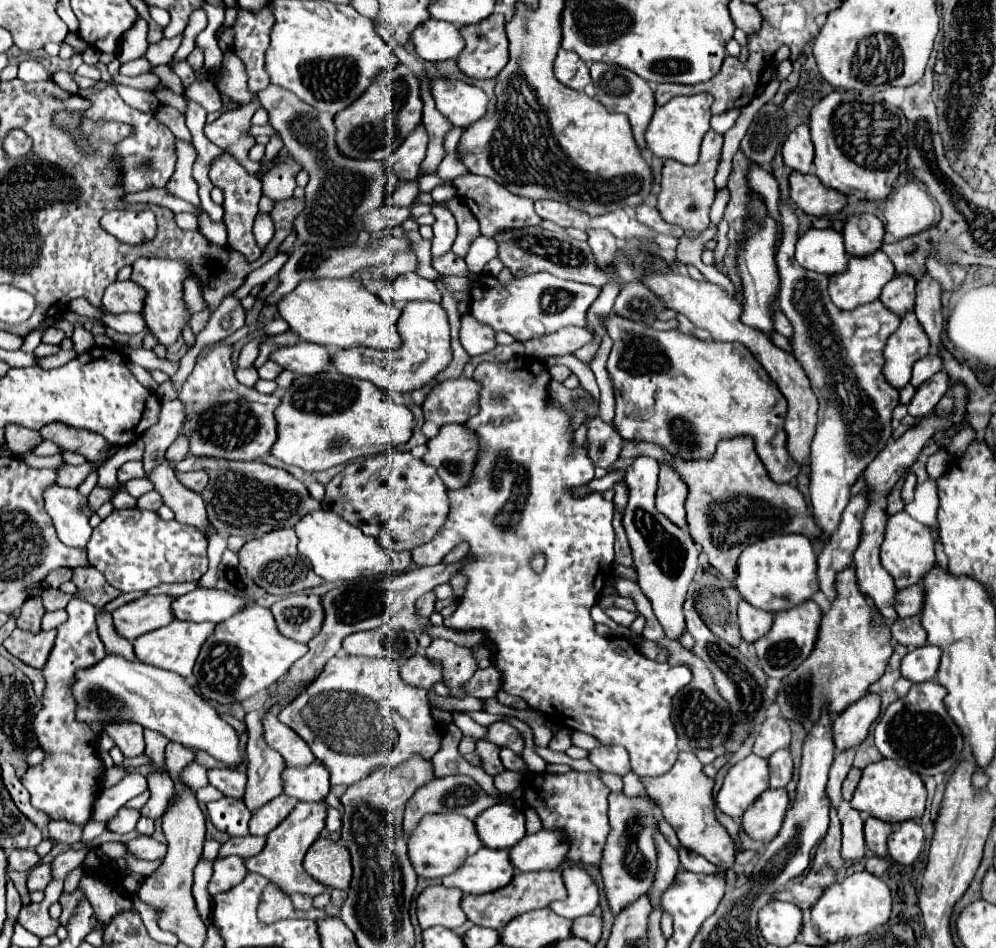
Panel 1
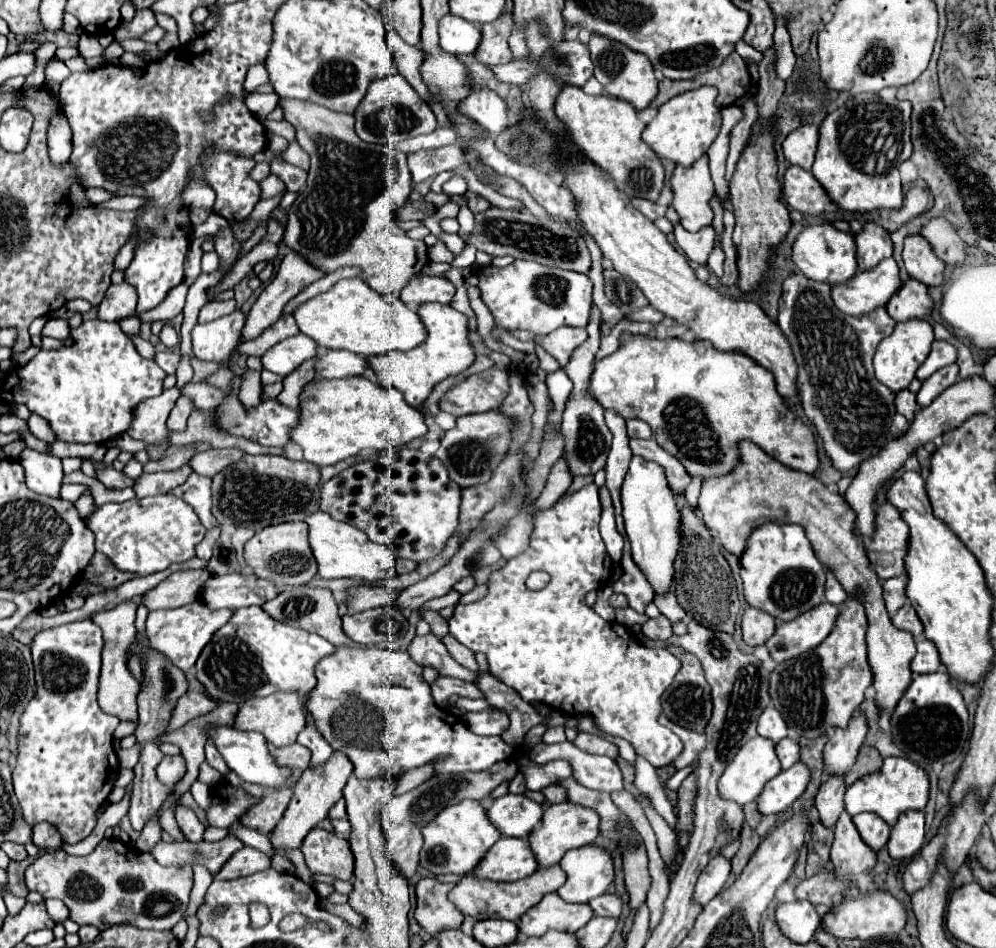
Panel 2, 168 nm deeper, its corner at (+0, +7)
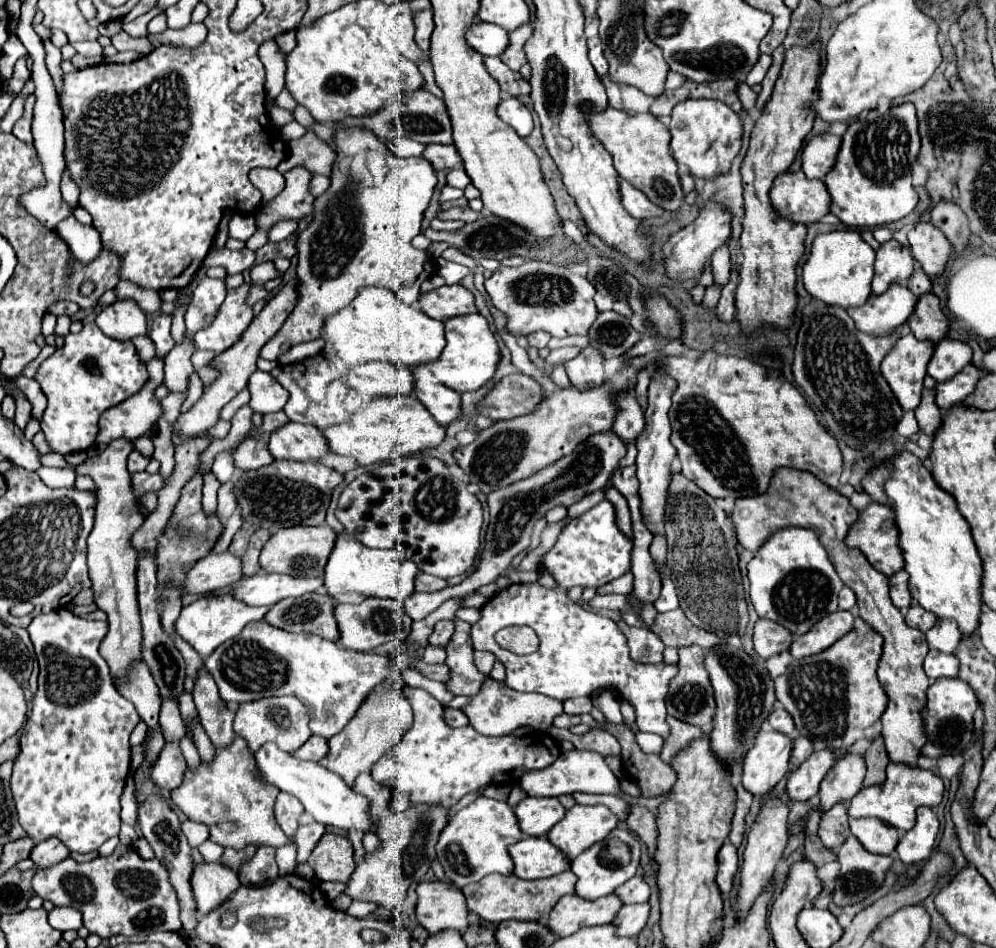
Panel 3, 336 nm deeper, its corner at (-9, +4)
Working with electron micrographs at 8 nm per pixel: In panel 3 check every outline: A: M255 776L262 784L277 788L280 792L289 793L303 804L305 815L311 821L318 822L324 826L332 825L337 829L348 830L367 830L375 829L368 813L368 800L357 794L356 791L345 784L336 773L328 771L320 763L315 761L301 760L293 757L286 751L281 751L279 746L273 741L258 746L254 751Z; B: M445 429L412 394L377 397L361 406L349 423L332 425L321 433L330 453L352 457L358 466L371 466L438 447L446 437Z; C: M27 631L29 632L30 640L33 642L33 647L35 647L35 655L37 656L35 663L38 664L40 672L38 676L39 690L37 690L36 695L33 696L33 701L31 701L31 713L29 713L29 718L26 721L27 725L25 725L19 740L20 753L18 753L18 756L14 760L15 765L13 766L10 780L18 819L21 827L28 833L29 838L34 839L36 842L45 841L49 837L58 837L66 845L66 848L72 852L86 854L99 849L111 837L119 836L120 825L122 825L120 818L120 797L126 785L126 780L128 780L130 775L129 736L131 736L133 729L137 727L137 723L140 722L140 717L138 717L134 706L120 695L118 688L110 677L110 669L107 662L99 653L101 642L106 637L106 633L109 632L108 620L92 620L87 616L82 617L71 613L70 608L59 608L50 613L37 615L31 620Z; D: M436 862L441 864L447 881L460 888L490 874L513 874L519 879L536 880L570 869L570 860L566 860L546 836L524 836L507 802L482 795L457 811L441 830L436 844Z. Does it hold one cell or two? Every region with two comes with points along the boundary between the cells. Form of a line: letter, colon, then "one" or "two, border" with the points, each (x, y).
A: one
B: one
C: one
D: two, border (524, 837), (521, 837), (507, 848), (512, 863), (512, 873)

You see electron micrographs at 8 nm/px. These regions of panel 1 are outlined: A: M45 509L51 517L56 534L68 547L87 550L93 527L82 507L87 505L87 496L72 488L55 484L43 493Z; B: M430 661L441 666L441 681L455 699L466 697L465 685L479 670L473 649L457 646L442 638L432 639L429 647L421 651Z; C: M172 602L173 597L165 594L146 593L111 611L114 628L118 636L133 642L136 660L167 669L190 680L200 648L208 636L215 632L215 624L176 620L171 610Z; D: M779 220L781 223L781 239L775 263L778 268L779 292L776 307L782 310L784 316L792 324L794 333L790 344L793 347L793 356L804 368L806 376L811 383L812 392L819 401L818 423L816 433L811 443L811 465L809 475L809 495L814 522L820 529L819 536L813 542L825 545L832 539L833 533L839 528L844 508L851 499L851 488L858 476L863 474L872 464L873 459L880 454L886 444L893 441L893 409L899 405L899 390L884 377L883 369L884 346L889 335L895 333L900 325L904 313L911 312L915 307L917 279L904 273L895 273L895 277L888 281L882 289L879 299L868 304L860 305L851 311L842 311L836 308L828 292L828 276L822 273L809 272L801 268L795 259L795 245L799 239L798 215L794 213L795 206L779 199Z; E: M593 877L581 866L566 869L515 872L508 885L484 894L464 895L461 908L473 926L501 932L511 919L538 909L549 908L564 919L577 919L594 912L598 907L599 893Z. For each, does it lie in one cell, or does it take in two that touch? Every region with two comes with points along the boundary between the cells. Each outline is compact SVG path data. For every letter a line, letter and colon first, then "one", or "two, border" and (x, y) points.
A: one
B: one
C: two, border (174, 620), (164, 626), (144, 632), (132, 641)
D: two, border (879, 299), (889, 308), (900, 318)
E: two, border (561, 870), (561, 878), (566, 895), (562, 899), (555, 900), (549, 907)

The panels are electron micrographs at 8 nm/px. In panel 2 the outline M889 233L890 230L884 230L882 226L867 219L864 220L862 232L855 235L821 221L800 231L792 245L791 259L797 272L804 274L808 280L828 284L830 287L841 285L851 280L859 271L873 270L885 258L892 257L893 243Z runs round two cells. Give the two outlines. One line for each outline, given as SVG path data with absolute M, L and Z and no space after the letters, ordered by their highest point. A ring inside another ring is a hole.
M864 220L862 232L855 234L859 271L873 270L885 258L892 257L893 243L889 233L890 230Z
M821 221L800 231L792 245L791 259L796 265L797 272L804 274L808 280L832 287L848 282L859 272L856 253L855 235L838 230L831 223Z

